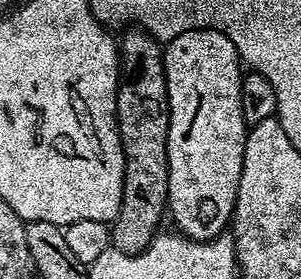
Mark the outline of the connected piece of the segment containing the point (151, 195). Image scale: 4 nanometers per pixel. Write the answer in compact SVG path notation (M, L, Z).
M131 28L127 32L118 43L119 61L125 75L117 92L117 124L124 157L123 195L119 215L111 226L111 244L124 254L139 254L155 238L159 221L168 213L167 141L171 113L163 71L164 47L146 30Z

